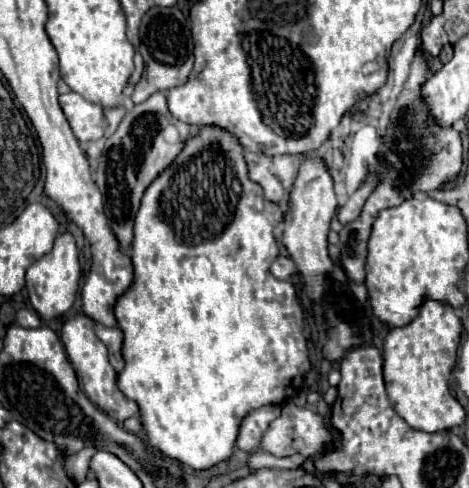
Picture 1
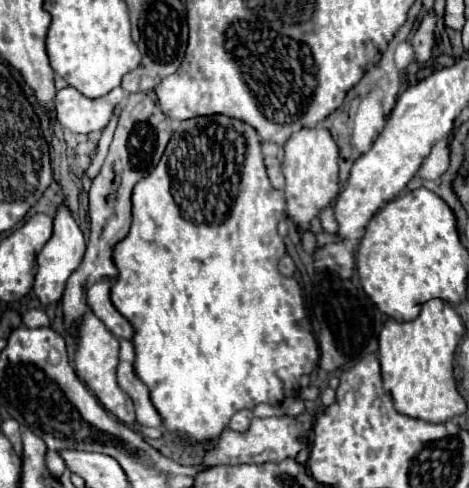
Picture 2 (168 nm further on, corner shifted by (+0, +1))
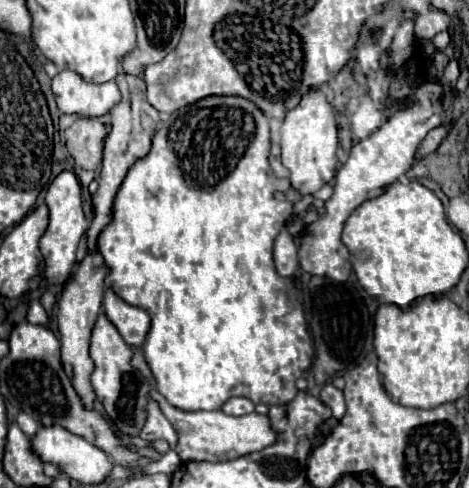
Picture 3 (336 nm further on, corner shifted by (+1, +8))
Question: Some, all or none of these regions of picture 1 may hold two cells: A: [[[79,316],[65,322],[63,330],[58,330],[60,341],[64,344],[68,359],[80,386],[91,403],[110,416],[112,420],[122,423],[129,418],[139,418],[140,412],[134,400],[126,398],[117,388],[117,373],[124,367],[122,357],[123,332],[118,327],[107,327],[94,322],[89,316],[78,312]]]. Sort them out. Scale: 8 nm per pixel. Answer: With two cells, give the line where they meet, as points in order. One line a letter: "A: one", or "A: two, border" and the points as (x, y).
A: two, border (94, 322), (93, 331), (106, 348), (109, 362), (117, 372)

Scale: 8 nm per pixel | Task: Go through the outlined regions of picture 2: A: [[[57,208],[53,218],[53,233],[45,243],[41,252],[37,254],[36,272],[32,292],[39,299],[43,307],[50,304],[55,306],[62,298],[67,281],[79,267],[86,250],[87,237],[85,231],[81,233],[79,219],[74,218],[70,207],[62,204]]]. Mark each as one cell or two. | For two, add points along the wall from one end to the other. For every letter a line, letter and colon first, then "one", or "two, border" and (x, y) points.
A: one

